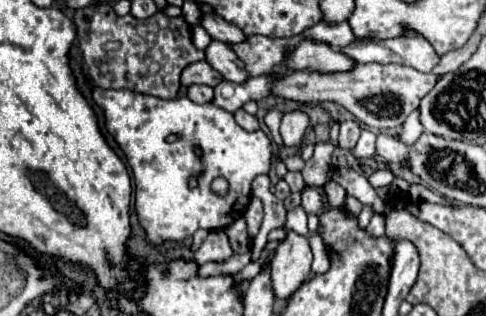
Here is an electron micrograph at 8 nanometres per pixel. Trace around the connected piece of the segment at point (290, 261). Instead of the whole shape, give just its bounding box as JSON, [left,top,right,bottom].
[271,231,313,299]

